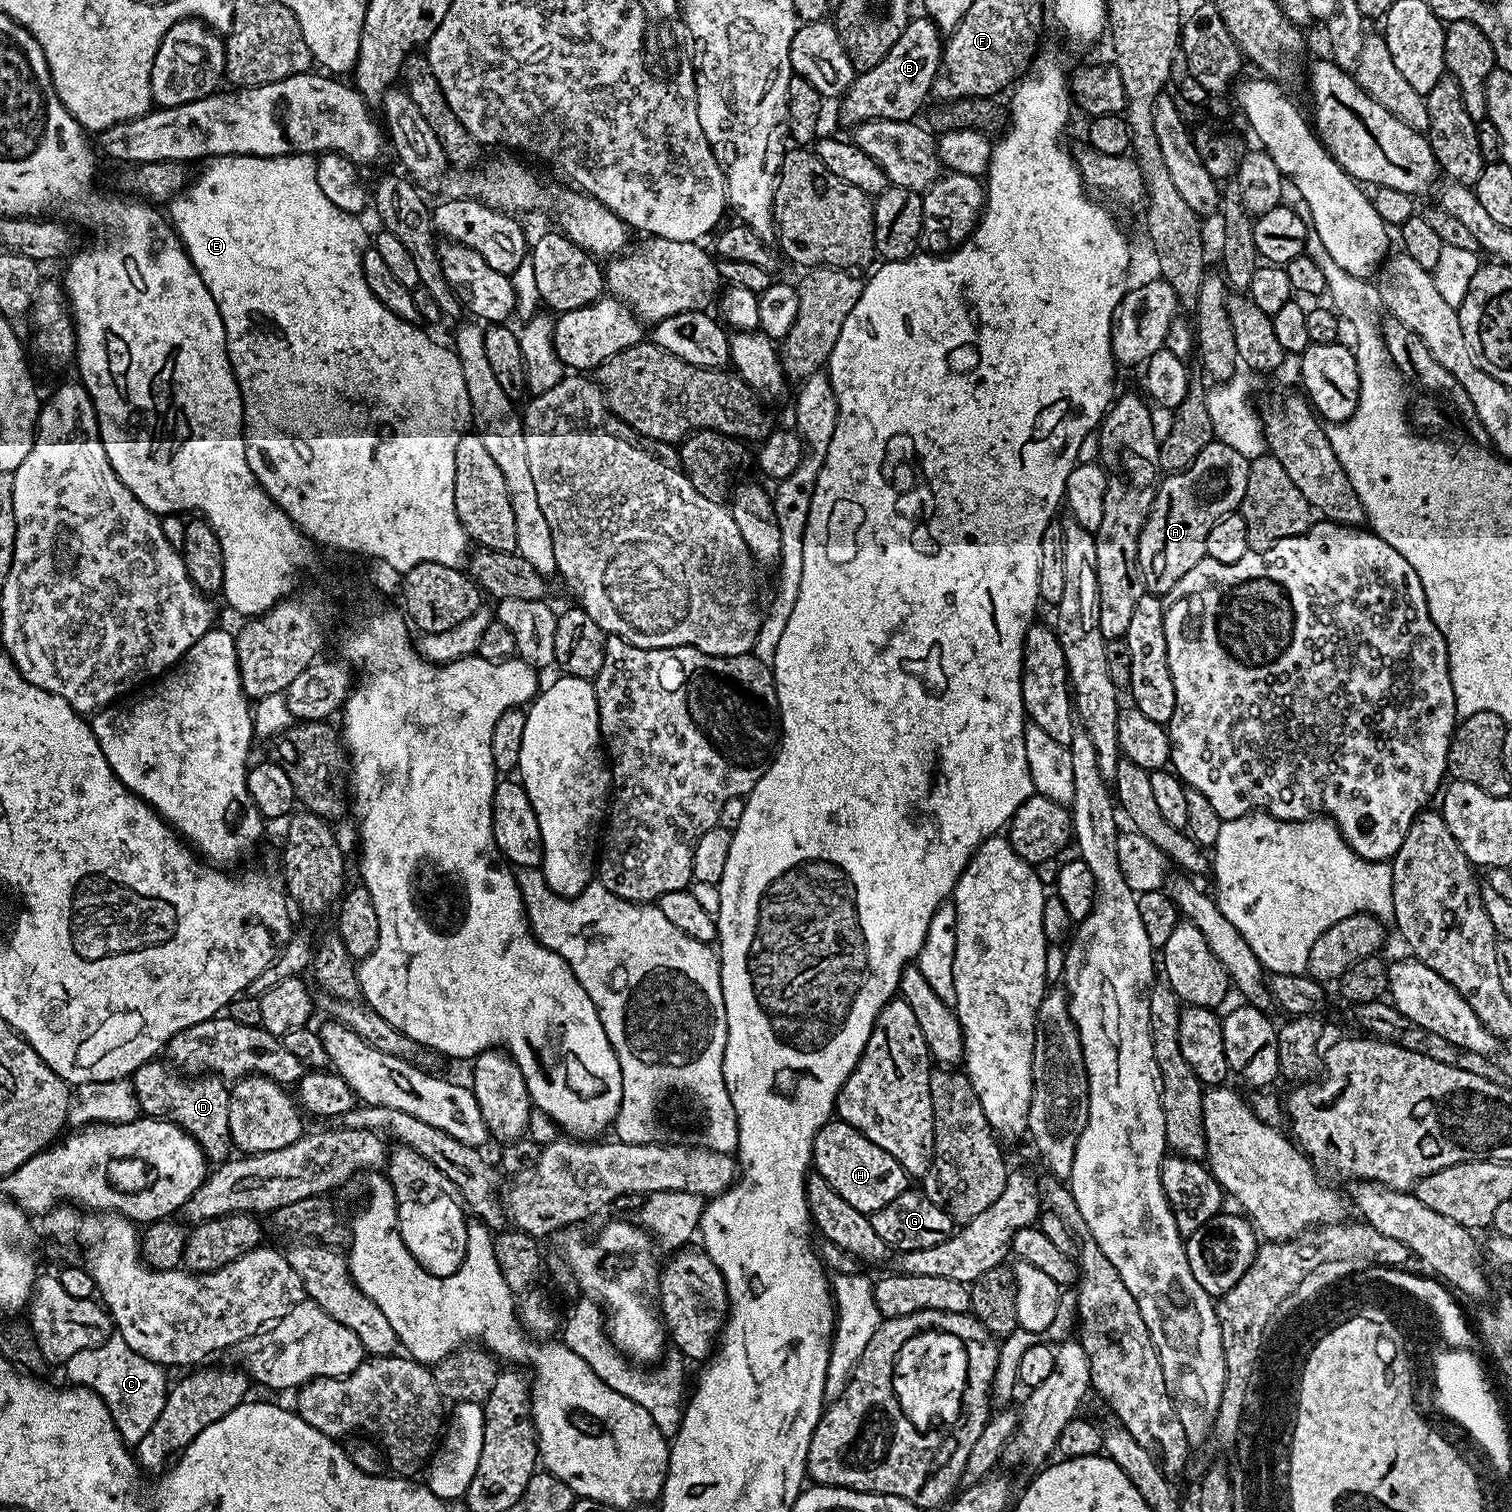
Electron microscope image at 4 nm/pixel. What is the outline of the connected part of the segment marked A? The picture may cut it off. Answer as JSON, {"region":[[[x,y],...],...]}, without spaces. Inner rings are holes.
{"region":[[[1213,440],[1195,456],[1191,465],[1179,472],[1169,473],[1159,481],[1152,509],[1140,532],[1136,559],[1140,564],[1140,574],[1144,577],[1145,589],[1149,593],[1167,594],[1182,578],[1182,574],[1194,570],[1194,566],[1205,559],[1206,537],[1210,530],[1223,516],[1237,511],[1240,501],[1245,497],[1249,466],[1249,457],[1239,454],[1232,446]]]}

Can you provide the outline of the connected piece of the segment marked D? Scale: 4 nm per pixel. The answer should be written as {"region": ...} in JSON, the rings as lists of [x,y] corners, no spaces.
{"region":[[[153,1058],[138,1066],[130,1079],[136,1101],[145,1117],[171,1120],[183,1132],[196,1139],[209,1161],[223,1162],[233,1155],[228,1097],[230,1088],[221,1077],[201,1074],[195,1078],[185,1078],[171,1063]]]}

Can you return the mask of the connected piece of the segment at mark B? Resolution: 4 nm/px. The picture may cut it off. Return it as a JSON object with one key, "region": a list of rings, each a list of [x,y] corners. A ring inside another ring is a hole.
{"region":[[[927,15],[909,19],[906,30],[890,46],[890,54],[878,62],[878,66],[870,66],[870,70],[861,72],[854,77],[851,86],[844,93],[840,104],[840,120],[847,126],[865,124],[868,120],[912,120],[915,112],[924,104],[924,99],[929,99],[932,83],[936,77],[936,67],[940,65],[940,54],[942,51],[942,33]]]}

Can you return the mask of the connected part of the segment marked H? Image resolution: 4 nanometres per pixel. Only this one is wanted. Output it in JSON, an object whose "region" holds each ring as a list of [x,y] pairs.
{"region":[[[839,1118],[829,1120],[818,1130],[812,1147],[812,1162],[819,1176],[826,1178],[826,1182],[830,1182],[854,1210],[865,1214],[882,1210],[886,1202],[894,1202],[898,1194],[910,1188],[908,1173],[893,1156]]]}

